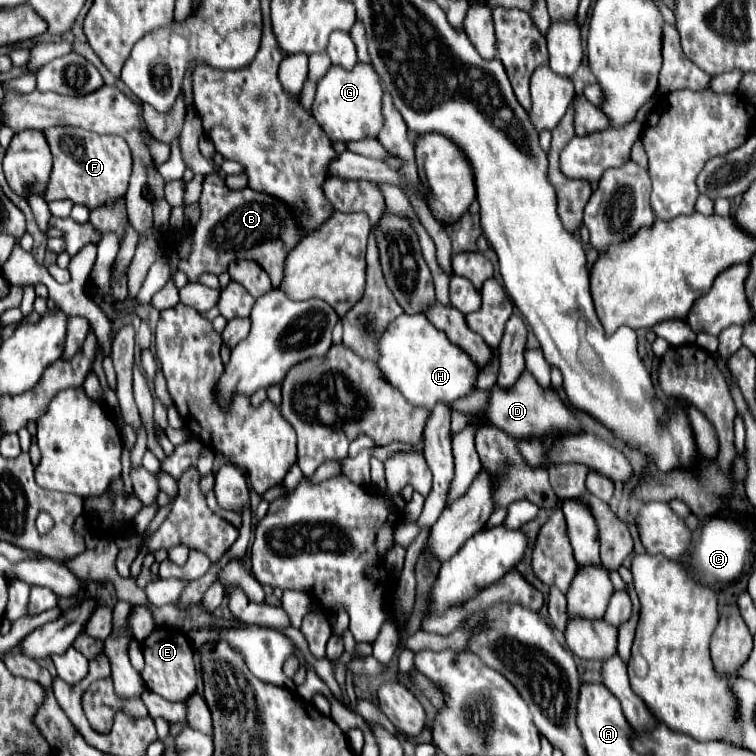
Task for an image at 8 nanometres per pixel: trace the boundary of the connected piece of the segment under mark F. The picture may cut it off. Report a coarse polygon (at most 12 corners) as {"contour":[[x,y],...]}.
{"contour":[[42,130],[54,168],[46,202],[90,210],[124,196],[132,156],[120,136]]}

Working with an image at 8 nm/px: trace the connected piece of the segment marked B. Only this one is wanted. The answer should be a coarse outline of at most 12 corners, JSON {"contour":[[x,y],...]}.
{"contour":[[204,178],[188,282],[254,260],[280,286],[302,240],[268,194]]}

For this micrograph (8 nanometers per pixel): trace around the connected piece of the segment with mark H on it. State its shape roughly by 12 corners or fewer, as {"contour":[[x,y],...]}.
{"contour":[[424,314],[380,336],[380,376],[432,410],[474,390],[476,364]]}

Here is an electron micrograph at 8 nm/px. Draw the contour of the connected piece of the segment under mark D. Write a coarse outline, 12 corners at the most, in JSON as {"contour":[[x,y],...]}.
{"contour":[[528,370],[514,388],[492,388],[470,426],[496,426],[516,440],[580,422]]}

